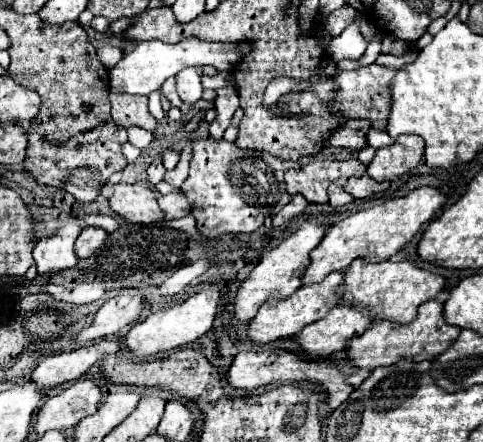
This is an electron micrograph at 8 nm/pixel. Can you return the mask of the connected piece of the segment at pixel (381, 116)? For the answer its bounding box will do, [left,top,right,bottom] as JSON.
[331,66,395,130]

